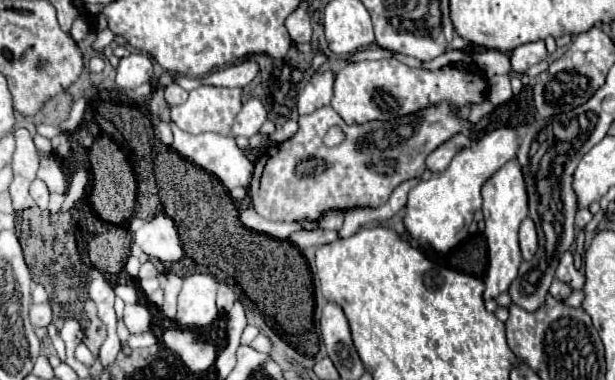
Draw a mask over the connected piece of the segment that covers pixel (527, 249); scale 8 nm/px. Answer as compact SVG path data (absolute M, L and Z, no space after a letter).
M529 217L521 223L519 243L521 243L523 259L529 261L529 257L533 257L533 253L537 251L537 233L535 233L535 225L533 225L533 221Z

